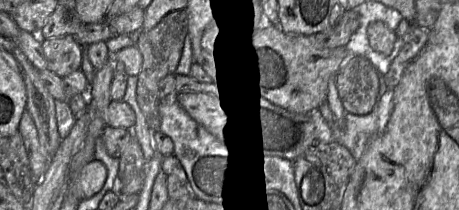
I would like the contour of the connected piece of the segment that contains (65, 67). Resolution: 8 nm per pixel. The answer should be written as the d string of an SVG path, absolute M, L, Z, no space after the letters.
M73 35L41 39L41 46L47 60L47 68L60 77L80 70L82 45Z

